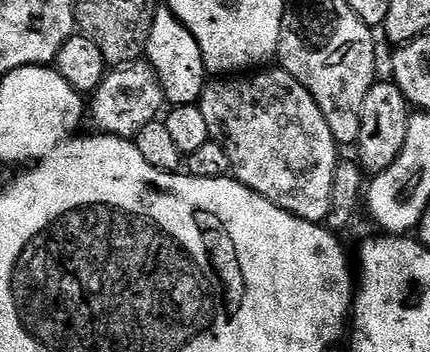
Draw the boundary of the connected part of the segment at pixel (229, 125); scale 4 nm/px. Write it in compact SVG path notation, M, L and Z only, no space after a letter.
M274 66L271 72L262 71L266 70L211 79L202 91L198 109L208 122L211 140L224 146L233 179L268 198L268 202L280 206L280 210L288 210L288 214L296 218L321 225L332 206L332 178L340 159L340 145L334 141L332 130L328 130L328 122L324 122L324 114L320 114L320 106L316 106L308 89L300 86L300 82L280 66Z

